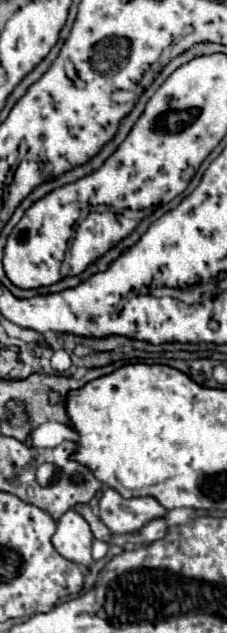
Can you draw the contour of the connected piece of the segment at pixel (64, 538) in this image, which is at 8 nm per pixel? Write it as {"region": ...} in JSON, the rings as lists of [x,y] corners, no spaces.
{"region":[[[75,509],[65,511],[59,517],[57,531],[53,535],[55,549],[65,559],[79,563],[83,567],[89,567],[93,563],[91,543],[93,543],[93,533],[89,529],[89,523]]]}

